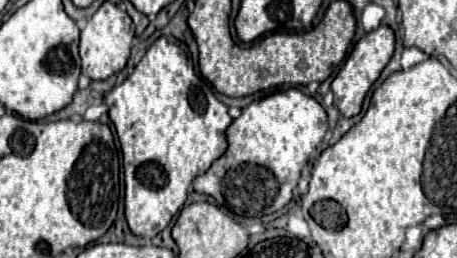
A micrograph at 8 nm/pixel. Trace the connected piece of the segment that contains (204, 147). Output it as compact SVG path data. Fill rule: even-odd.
M160 36L136 64L134 72L120 84L114 86L106 96L110 120L116 126L118 140L124 156L124 176L126 176L126 220L132 234L142 238L154 238L172 220L172 216L182 208L188 196L192 180L206 172L214 160L218 160L226 148L226 128L232 118L228 106L220 102L208 80L196 76L192 60L180 48L176 38Z

